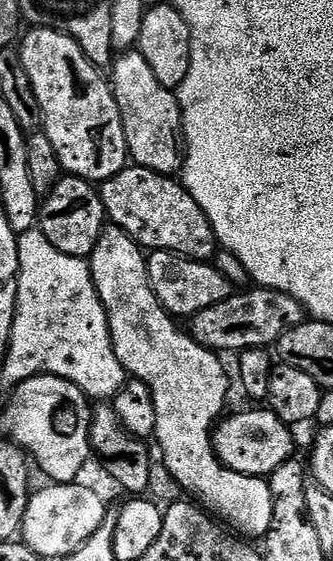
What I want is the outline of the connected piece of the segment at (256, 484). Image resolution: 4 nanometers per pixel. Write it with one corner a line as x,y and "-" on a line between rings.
107,223
97,239
97,247
93,247
89,264
95,290
107,312
113,351
127,374
134,380
145,383
145,387
149,387
153,395
153,407
157,407
154,440
159,441
159,449
163,452
161,464
169,467
173,479
177,479
184,494
194,498
210,516
218,519
224,526
230,527
236,534
247,539
266,538
269,523
273,523
273,495
269,491
267,481
262,477
250,477
226,469
219,461
215,448
211,446
213,426
224,412
223,404
226,403
227,392
231,389
227,369
223,366
224,358
214,349
198,345
186,328
178,329
175,326
178,325
176,318
168,313
167,308
157,299
157,295
153,295
147,258
148,254
142,245
125,235
121,227

